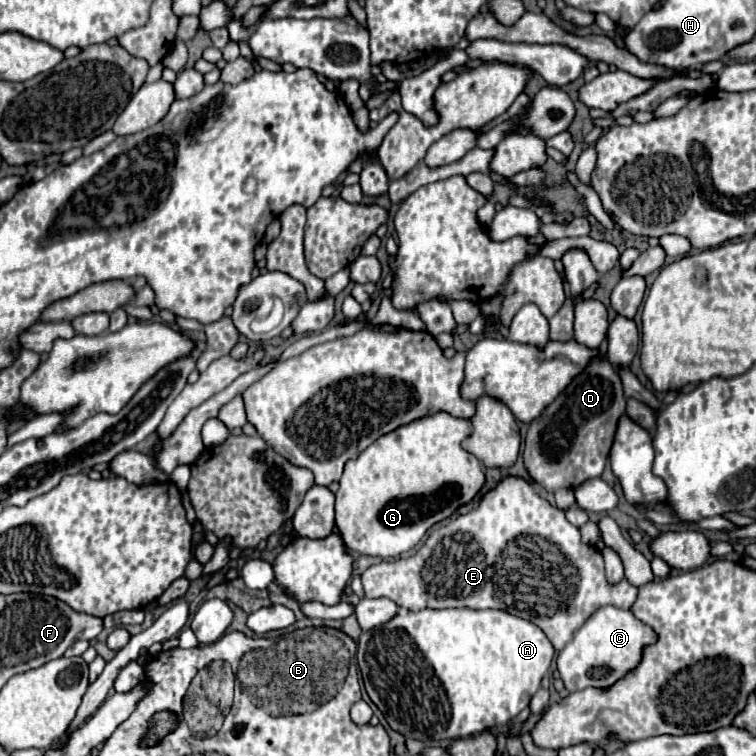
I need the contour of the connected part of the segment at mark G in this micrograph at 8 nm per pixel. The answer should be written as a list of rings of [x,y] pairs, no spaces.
[[[435,413],[379,437],[359,453],[357,459],[347,461],[339,491],[335,493],[335,523],[347,547],[359,555],[381,559],[399,557],[401,553],[411,551],[435,523],[449,519],[459,507],[471,503],[485,485],[485,471],[479,459],[461,445],[469,433],[469,421],[447,413]]]

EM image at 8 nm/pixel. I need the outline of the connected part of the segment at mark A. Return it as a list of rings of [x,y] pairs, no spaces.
[[[499,609],[401,611],[389,623],[361,633],[357,641],[357,661],[369,699],[379,707],[393,731],[423,743],[451,741],[507,725],[519,711],[529,707],[553,655],[551,641],[537,625]]]

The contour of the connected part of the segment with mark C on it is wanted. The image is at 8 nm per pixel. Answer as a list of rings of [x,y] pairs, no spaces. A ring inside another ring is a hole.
[[[607,605],[597,609],[559,651],[557,671],[569,691],[581,691],[585,687],[609,687],[639,663],[643,645],[655,641],[657,635],[653,629],[637,621],[631,611]]]

